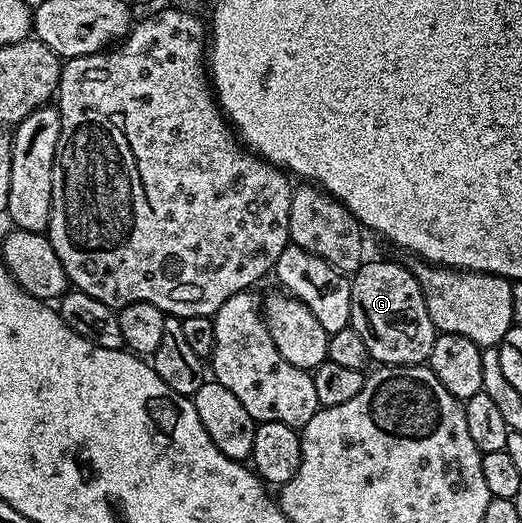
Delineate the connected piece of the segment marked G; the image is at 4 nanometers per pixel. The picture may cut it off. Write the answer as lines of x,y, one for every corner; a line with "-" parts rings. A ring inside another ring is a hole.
366,259
361,269
352,273
351,318
349,323
363,338
370,357
381,366
398,364
424,365
431,354
431,346
439,335
427,314
425,299
419,282
408,267
393,260

